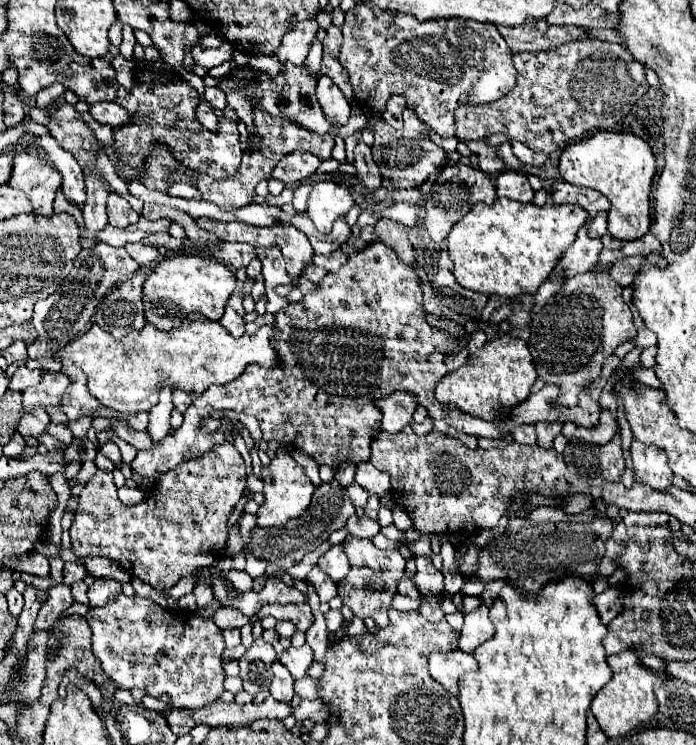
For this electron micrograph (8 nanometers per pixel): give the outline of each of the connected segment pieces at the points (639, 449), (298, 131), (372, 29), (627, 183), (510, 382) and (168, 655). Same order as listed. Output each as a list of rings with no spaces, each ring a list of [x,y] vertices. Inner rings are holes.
[[[641,440],[631,442],[631,460],[635,468],[635,480],[649,484],[657,492],[667,492],[673,484],[673,472],[667,464],[667,454],[653,444],[643,444]]]
[[[261,110],[253,112],[253,128],[255,128],[255,134],[259,136],[259,148],[255,148],[253,142],[247,142],[249,150],[243,150],[241,166],[233,176],[227,176],[223,180],[213,180],[211,176],[207,176],[203,172],[195,172],[195,170],[189,172],[193,178],[197,178],[197,188],[203,194],[203,200],[215,202],[223,210],[241,208],[241,206],[251,204],[251,200],[255,196],[257,182],[271,178],[271,168],[277,164],[277,160],[281,160],[281,156],[285,156],[293,150],[307,150],[307,152],[315,154],[319,160],[329,160],[331,158],[333,136],[311,136],[311,132],[305,132],[303,128],[297,128],[297,124],[289,124],[287,120],[277,120],[277,118],[273,118],[273,116],[269,116],[267,112],[261,112]]]
[[[357,2],[345,14],[343,22],[343,46],[339,52],[339,62],[349,74],[349,82],[353,86],[357,102],[369,110],[381,114],[387,106],[387,100],[393,94],[403,94],[407,98],[407,106],[421,116],[425,124],[429,124],[441,138],[455,136],[453,112],[463,102],[493,102],[505,96],[515,86],[515,66],[513,52],[499,34],[497,26],[491,22],[475,22],[475,20],[429,20],[419,22],[417,18],[401,12],[387,12],[369,2]]]
[[[597,132],[591,138],[563,150],[559,162],[561,176],[577,186],[589,186],[605,194],[611,202],[609,232],[617,240],[637,240],[649,232],[651,224],[651,182],[657,172],[649,144],[629,132]]]
[[[505,334],[501,338],[485,342],[485,346],[469,356],[465,366],[461,366],[459,370],[447,372],[437,384],[435,396],[441,404],[453,404],[461,412],[493,420],[497,412],[505,412],[505,408],[527,400],[535,380],[537,372],[527,344],[515,336]]]
[[[119,594],[109,598],[105,606],[91,608],[87,620],[93,630],[93,654],[121,688],[141,688],[153,698],[169,696],[175,710],[201,710],[223,694],[221,654],[225,640],[213,618],[171,612],[149,598]]]

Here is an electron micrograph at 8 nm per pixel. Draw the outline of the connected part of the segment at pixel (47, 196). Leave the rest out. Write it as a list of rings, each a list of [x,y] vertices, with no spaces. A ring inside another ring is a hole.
[[[19,152],[13,160],[13,172],[7,186],[29,194],[29,202],[37,216],[53,216],[53,200],[61,188],[61,174],[49,162]]]

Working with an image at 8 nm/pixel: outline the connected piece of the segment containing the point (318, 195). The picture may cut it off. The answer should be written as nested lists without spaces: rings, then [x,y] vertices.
[[[325,180],[325,182],[313,184],[313,190],[307,202],[307,214],[317,226],[317,230],[327,234],[331,230],[333,220],[339,214],[347,214],[353,206],[355,202],[349,194],[349,188],[335,184],[331,180]]]

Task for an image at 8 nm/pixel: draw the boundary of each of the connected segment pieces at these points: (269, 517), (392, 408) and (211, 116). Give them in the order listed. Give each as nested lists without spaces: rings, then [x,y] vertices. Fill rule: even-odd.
[[[283,446],[277,450],[271,464],[263,466],[263,482],[265,482],[265,488],[263,488],[265,502],[257,510],[257,526],[261,526],[261,528],[283,526],[291,518],[301,516],[301,512],[305,512],[305,508],[309,506],[313,490],[315,490],[313,484],[309,482],[309,478],[305,476],[303,468],[293,460],[293,456]]]
[[[393,392],[393,396],[381,400],[379,408],[383,410],[381,430],[399,432],[411,422],[411,416],[417,408],[417,396],[413,392]]]
[[[201,100],[199,106],[197,106],[197,122],[203,126],[203,128],[209,128],[211,132],[217,130],[217,116],[213,112],[213,106],[207,102],[207,100]]]

